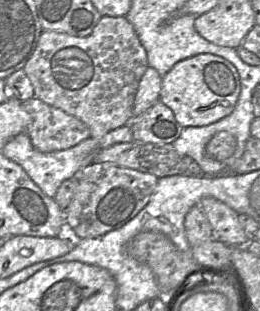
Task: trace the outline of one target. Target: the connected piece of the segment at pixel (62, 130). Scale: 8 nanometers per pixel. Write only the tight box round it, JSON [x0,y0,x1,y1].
[21,97,90,153]

